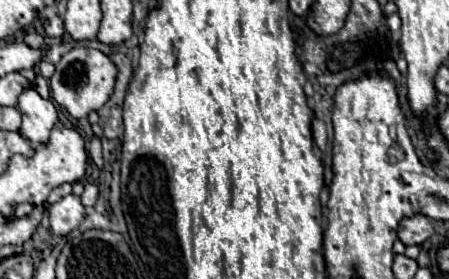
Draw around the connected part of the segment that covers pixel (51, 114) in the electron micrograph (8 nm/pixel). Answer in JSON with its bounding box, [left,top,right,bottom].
[16,86,58,146]

